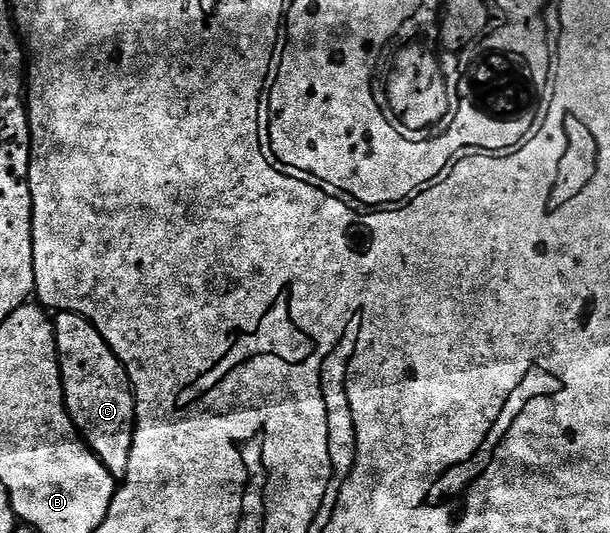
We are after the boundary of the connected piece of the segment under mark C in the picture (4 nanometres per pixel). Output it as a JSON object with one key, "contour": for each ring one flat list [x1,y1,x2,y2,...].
{"contour":[[60,311,53,320,66,411,82,442,106,466,108,473,115,477,125,476,134,440,134,389,128,373,104,337,100,337,93,323,85,317]]}

